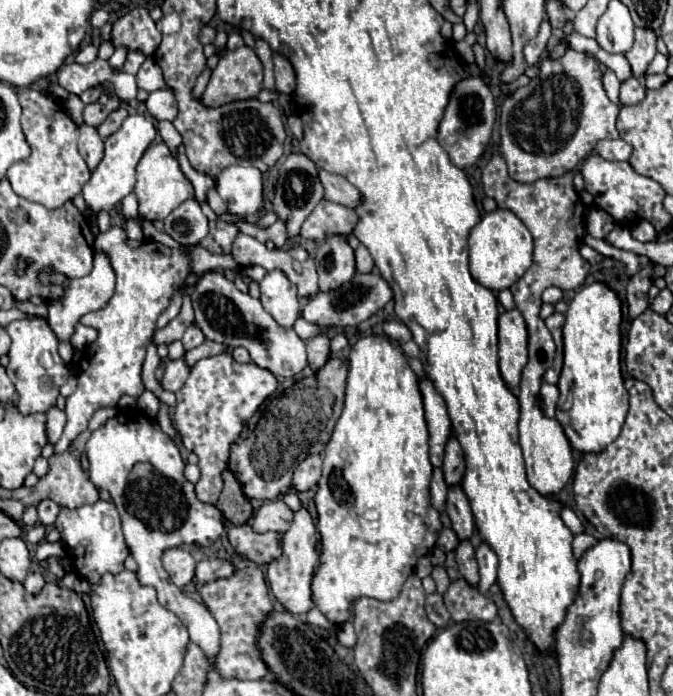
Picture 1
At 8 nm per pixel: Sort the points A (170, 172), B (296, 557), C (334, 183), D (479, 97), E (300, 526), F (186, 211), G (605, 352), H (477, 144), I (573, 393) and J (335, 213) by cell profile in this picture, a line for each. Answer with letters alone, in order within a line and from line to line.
A
B E
C
D H
F
G I
J

